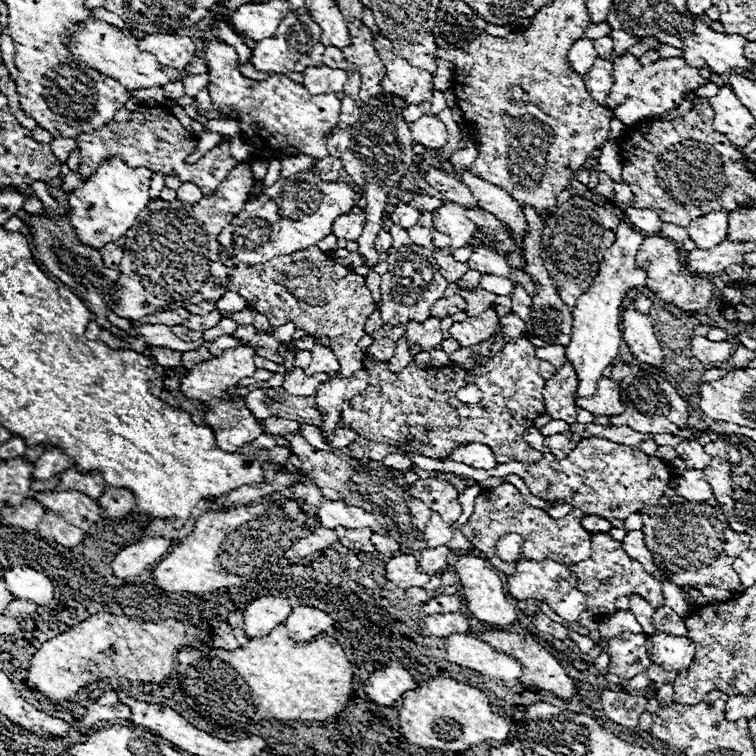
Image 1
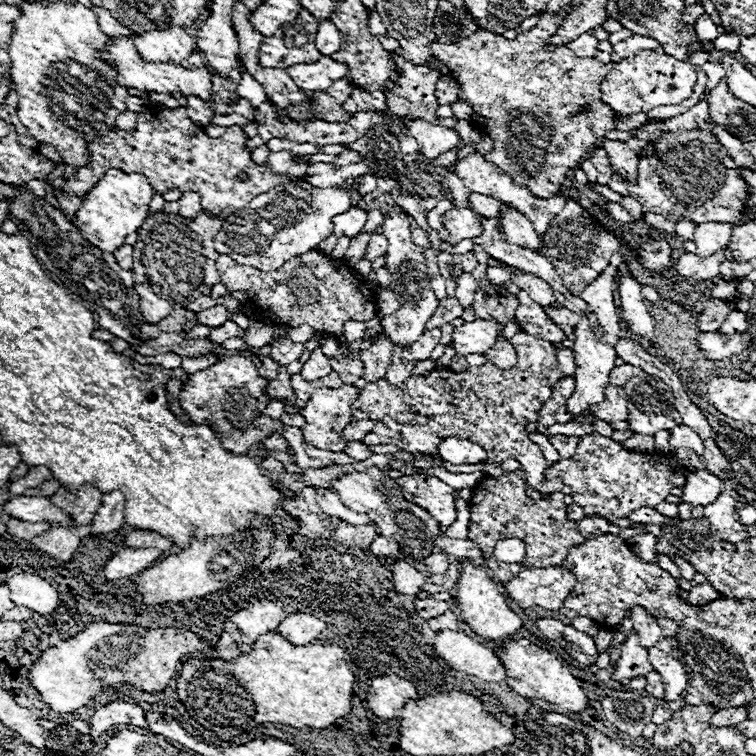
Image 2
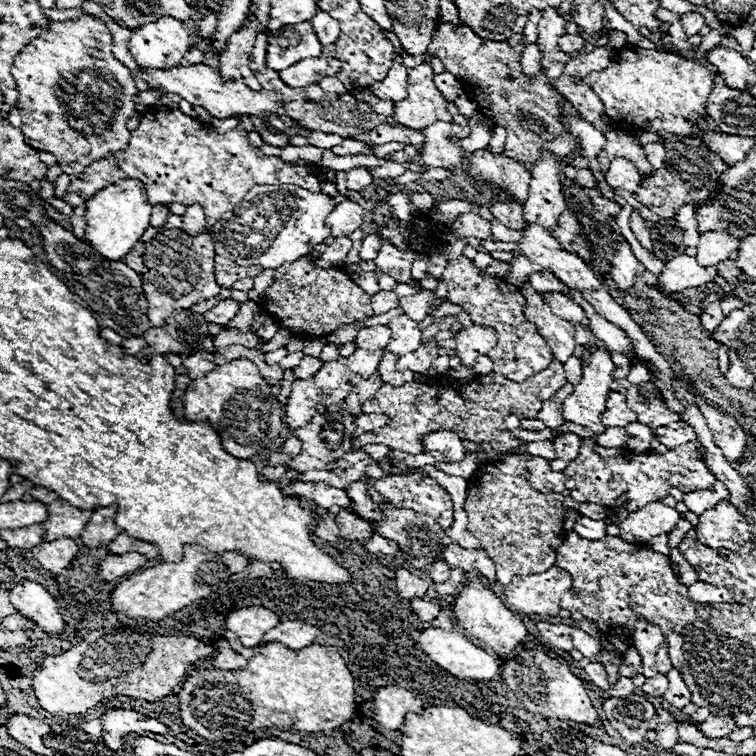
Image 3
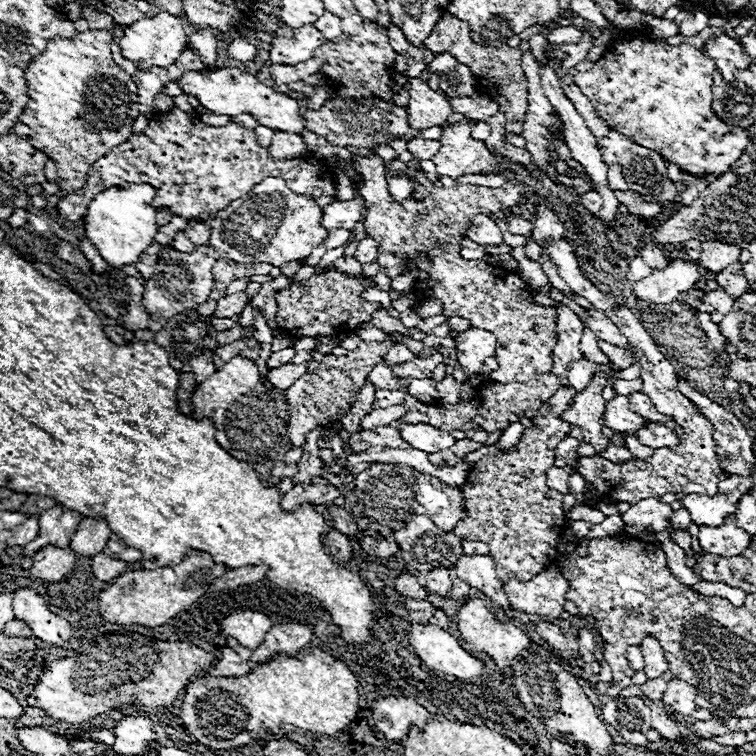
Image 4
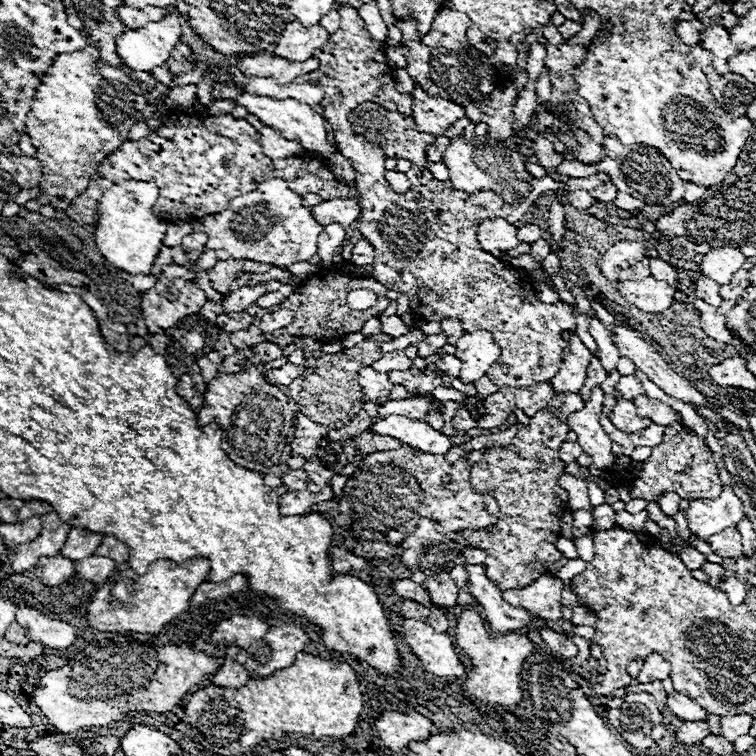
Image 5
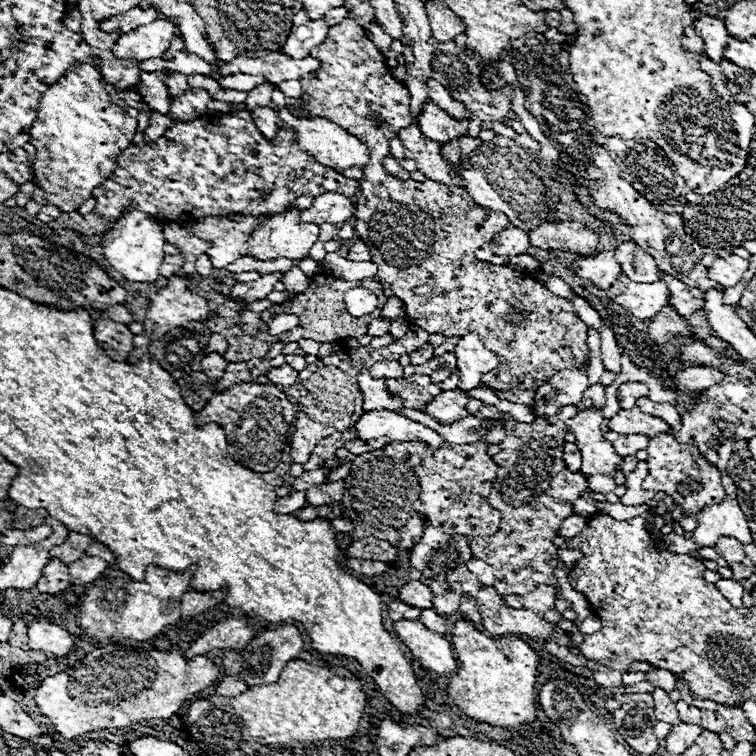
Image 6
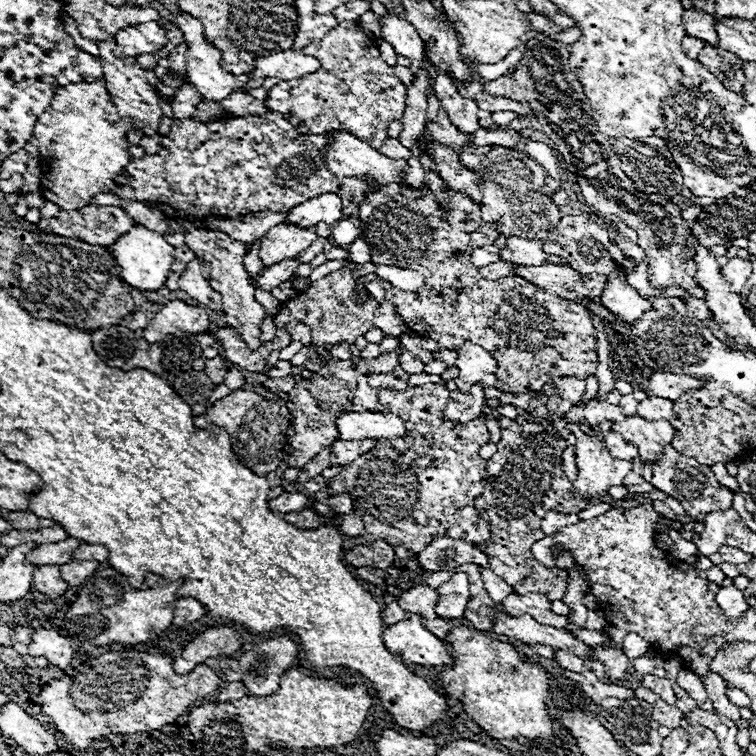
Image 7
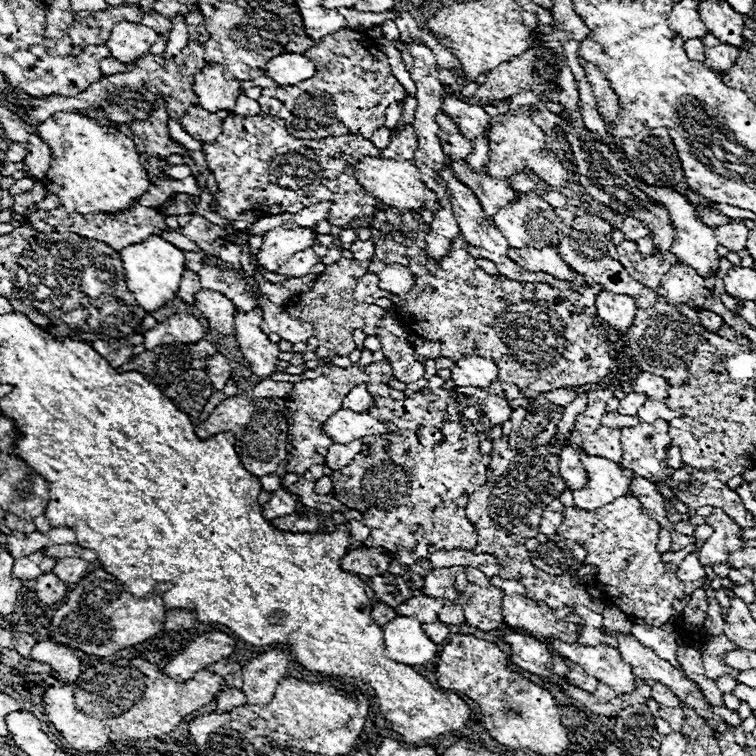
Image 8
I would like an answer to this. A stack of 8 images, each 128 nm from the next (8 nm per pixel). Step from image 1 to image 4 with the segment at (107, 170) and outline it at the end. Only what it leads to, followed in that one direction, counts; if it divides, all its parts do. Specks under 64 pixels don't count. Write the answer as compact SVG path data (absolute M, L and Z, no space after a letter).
M128 184L106 188L104 192L96 194L94 200L88 206L88 212L84 216L84 228L100 256L110 266L126 266L134 264L140 254L154 242L154 236L158 232L156 226L156 208L152 206L154 200L154 188L148 184Z

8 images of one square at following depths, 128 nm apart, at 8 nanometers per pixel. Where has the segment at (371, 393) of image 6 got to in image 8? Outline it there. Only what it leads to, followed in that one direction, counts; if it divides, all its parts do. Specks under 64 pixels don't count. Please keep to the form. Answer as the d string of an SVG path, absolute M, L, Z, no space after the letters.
M358 384L356 388L350 390L350 394L346 394L342 408L346 410L368 410L374 402L374 396L366 390L366 384Z

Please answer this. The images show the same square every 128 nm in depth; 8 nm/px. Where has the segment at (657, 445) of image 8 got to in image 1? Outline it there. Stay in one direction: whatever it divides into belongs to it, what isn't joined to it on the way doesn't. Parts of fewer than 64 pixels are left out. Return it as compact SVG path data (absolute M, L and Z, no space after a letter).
M600 378L596 394L590 396L590 398L578 398L576 406L588 410L594 416L620 414L622 412L622 402L620 402L618 382L614 382L610 378Z

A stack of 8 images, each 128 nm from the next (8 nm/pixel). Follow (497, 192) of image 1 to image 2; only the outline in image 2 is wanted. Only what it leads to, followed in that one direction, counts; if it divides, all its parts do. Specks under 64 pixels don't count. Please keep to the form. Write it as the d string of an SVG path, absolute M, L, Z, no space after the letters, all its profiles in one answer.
M508 206L506 210L502 210L500 220L502 220L504 234L510 242L516 242L518 246L528 246L530 250L540 248L540 240L532 222L524 214L520 214L516 208Z

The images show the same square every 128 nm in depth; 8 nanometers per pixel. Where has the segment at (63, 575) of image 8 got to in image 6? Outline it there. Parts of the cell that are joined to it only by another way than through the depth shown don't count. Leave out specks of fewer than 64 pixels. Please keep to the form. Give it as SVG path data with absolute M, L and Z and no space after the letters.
M84 556L78 562L68 564L70 570L70 582L72 584L90 584L96 578L100 578L100 574L108 568L110 564L102 558L96 556Z

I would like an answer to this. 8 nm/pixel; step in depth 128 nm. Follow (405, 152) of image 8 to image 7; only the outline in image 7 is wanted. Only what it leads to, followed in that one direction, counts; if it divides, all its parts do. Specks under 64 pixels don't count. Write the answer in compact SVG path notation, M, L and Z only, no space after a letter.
M422 66L416 76L412 78L412 86L408 86L408 102L406 102L406 110L404 110L404 118L402 118L402 134L400 134L400 144L406 148L414 148L416 138L424 132L424 124L426 124L426 112L428 112L428 86L430 86L430 78L428 78L428 68Z

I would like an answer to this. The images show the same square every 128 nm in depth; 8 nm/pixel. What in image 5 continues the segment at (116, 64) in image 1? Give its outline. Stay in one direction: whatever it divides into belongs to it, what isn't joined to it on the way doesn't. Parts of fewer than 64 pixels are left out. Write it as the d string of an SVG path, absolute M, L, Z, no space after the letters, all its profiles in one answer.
M240 88L242 92L234 98L234 100L224 100L224 98L216 98L213 100L209 114L212 116L221 116L224 114L232 114L232 110L236 106L244 106L250 114L254 114L262 124L274 128L276 132L280 132L284 138L288 140L298 140L306 152L312 152L316 158L330 158L334 152L338 152L336 146L330 146L326 140L326 130L324 130L324 118L318 116L310 106L300 104L292 98L286 100L278 100L278 98L268 98L268 96L256 96L256 94L248 94L244 88Z

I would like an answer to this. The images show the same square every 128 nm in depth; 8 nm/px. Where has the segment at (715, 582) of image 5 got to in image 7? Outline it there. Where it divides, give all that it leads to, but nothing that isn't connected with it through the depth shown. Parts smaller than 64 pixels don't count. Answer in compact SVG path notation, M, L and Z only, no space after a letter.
M732 584L720 586L720 590L716 592L716 602L718 606L724 610L724 614L728 614L730 618L738 618L740 612L748 610L746 598L742 596L742 592L738 588L734 588Z

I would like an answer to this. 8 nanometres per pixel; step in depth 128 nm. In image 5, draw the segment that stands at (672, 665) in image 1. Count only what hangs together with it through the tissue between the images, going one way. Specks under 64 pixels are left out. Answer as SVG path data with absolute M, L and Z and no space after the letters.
M672 692L668 696L666 706L674 712L674 716L678 716L682 720L704 720L706 718L706 710L702 710L692 698L688 698L680 692Z

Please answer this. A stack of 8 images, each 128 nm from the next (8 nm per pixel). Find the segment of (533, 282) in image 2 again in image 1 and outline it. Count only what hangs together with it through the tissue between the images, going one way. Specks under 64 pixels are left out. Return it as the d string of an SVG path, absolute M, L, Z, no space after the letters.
M474 246L470 258L466 260L468 268L472 270L478 270L478 272L490 272L490 274L498 274L498 276L504 276L504 278L510 278L518 284L522 284L524 288L530 290L530 294L534 294L534 284L532 280L528 280L526 272L522 270L512 270L508 266L508 262L504 262L504 258L500 258L498 254L492 254L488 250L484 250L482 246Z

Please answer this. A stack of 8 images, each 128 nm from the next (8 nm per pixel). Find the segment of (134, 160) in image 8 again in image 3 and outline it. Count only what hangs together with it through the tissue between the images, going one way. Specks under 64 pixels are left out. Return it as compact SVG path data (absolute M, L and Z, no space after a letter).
M90 14L76 20L50 20L48 30L32 38L24 50L14 58L12 76L20 92L16 108L20 110L24 130L22 134L32 140L32 148L52 152L70 176L84 172L86 166L104 158L108 152L124 150L130 132L126 130L126 120L134 114L134 96L138 94L130 70L114 58L110 52L112 36L106 24Z

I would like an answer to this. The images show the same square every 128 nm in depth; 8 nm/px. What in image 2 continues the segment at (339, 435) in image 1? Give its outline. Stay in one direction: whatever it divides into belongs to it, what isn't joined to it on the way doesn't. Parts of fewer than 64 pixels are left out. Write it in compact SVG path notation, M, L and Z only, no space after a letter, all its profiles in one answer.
M360 420L360 422L350 422L350 426L344 428L342 438L346 442L354 442L354 440L362 440L362 436L366 436L368 432L372 432L374 422L372 420Z

